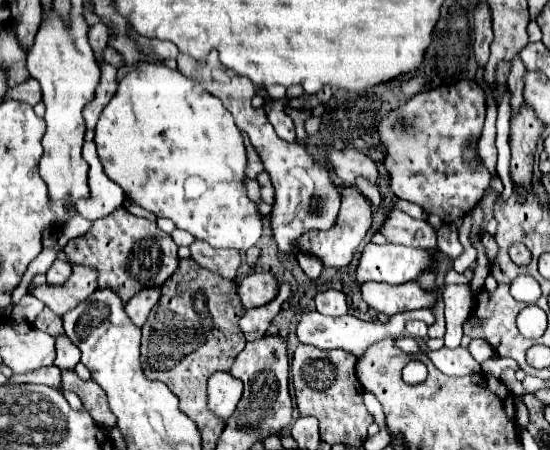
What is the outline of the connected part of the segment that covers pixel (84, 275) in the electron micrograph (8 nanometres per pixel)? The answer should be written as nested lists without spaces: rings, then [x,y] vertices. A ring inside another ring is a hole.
[[[73,265],[73,273],[63,285],[43,283],[39,287],[33,287],[33,283],[29,283],[27,291],[35,295],[39,301],[43,301],[53,313],[65,315],[67,311],[75,309],[83,299],[87,299],[99,287],[97,277],[99,275],[93,267]]]

